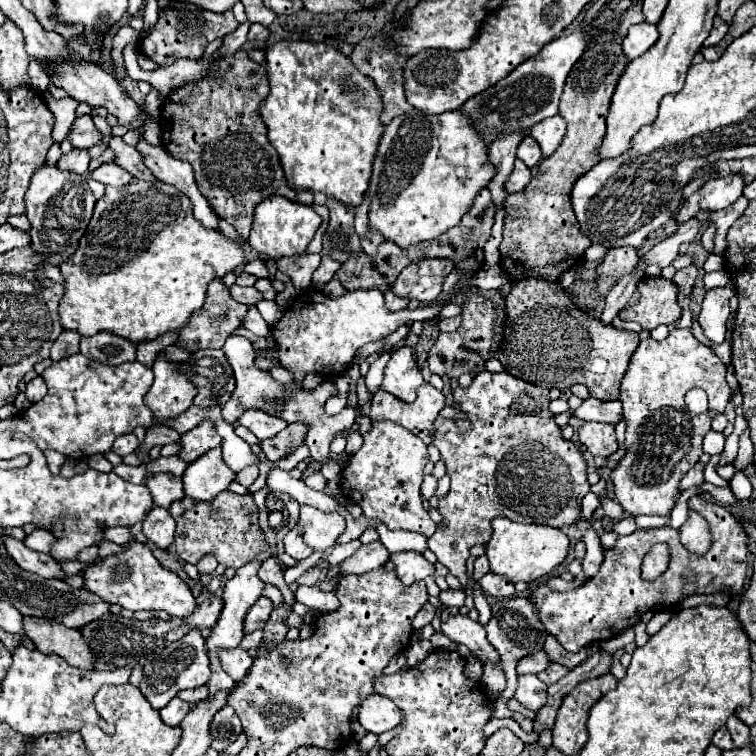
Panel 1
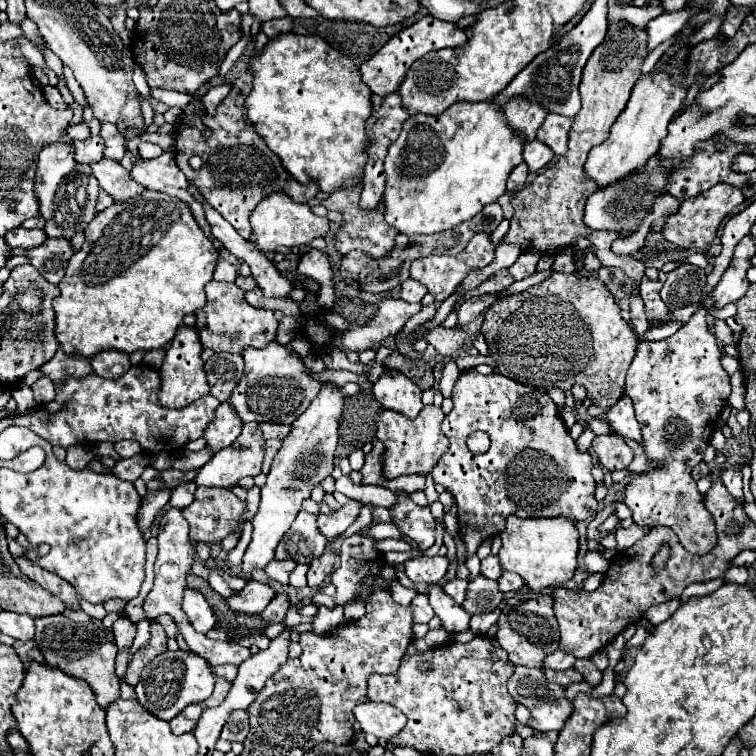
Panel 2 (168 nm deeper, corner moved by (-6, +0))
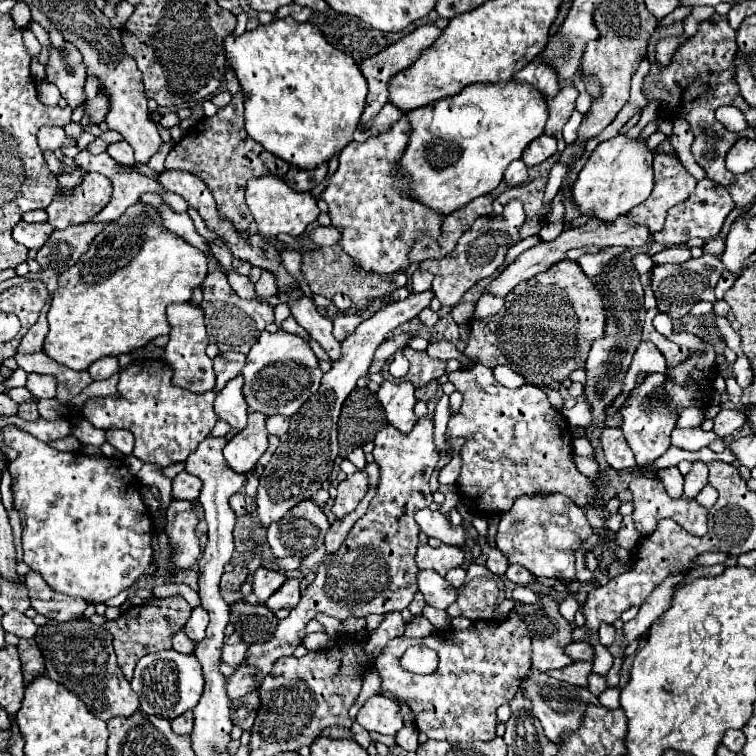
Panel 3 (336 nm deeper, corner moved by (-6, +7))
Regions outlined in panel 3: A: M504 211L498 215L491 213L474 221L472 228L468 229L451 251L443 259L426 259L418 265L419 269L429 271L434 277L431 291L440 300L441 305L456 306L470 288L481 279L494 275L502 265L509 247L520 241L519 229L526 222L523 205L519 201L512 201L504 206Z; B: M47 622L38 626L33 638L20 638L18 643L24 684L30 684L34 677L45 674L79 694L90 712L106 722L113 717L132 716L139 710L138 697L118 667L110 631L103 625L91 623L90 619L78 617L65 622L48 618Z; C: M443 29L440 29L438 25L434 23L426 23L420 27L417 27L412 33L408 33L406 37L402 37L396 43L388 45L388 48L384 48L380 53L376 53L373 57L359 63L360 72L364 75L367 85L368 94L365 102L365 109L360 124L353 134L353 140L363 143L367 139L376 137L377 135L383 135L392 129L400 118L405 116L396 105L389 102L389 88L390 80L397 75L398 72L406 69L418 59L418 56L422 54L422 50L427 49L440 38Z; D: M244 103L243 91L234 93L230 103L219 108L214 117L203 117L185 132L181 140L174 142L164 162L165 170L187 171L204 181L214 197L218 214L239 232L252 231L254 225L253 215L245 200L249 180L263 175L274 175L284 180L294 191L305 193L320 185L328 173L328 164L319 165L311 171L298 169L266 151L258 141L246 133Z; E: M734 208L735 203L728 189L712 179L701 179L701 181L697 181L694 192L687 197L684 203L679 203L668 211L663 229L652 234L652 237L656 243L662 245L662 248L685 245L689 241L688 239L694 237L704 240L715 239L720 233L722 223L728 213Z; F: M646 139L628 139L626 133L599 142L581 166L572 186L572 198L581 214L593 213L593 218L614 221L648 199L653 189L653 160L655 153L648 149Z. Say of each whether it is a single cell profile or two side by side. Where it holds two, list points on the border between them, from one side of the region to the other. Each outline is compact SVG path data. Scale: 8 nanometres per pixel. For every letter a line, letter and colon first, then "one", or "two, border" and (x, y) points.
A: one
B: two, border (33, 637), (43, 657), (45, 673)
C: two, border (388, 102), (374, 116), (360, 124)
D: one
E: one
F: one

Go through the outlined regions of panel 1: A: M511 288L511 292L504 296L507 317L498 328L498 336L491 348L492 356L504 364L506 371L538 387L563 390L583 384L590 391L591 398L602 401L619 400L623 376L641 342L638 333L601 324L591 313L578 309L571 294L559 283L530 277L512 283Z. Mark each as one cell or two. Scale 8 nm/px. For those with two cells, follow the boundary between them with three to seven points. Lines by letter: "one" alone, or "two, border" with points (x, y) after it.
A: one

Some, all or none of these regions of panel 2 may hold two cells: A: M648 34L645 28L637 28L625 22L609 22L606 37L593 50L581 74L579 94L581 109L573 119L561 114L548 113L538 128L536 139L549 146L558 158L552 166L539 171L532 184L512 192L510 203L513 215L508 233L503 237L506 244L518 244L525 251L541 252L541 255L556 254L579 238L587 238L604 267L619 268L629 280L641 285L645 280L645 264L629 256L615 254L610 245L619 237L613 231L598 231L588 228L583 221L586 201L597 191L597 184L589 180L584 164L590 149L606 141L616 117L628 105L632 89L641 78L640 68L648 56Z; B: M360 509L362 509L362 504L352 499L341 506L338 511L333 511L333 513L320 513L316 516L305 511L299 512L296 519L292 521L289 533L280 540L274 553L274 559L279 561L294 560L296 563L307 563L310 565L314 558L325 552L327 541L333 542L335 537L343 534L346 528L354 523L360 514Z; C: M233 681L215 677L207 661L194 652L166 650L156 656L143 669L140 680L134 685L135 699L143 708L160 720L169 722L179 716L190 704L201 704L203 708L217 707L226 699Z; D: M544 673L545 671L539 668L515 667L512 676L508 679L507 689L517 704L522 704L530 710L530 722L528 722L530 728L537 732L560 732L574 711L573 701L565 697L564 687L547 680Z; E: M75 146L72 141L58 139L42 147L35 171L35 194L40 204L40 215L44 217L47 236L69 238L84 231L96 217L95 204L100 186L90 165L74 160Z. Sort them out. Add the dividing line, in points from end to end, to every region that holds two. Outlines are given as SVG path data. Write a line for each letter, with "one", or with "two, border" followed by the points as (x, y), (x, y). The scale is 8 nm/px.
A: two, border (573, 119), (567, 134), (566, 150), (563, 156)
B: two, border (317, 516), (317, 527), (327, 540)
C: two, border (215, 677), (211, 693), (200, 703)
D: one
E: one

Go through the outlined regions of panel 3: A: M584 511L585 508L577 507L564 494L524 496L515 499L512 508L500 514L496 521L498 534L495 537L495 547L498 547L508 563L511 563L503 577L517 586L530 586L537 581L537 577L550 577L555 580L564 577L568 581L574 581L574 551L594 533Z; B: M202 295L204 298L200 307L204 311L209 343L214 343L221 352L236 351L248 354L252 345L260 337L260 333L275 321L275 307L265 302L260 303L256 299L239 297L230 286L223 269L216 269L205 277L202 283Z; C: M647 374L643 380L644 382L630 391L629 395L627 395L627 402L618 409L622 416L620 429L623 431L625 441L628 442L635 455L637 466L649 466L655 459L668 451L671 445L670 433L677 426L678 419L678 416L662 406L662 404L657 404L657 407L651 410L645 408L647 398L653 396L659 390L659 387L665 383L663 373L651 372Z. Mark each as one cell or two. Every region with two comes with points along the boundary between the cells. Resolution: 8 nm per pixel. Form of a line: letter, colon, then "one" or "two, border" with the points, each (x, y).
A: two, border (511, 564), (519, 564), (535, 578)
B: one
C: one

